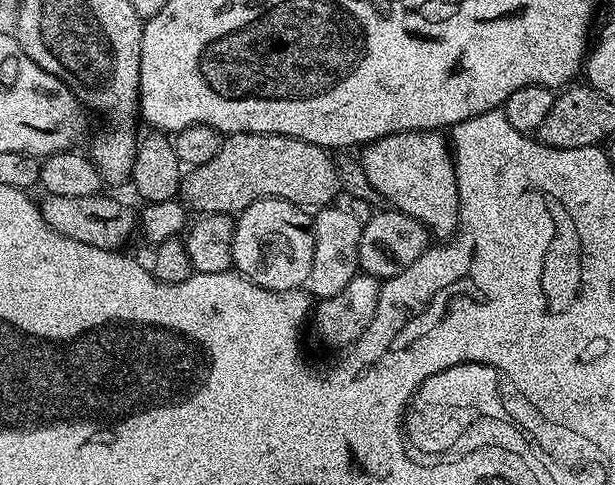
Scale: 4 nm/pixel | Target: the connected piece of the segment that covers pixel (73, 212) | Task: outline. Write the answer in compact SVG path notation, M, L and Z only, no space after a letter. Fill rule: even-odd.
M46 194L38 202L45 223L53 231L65 235L65 239L77 239L81 243L89 243L89 247L118 250L134 234L137 229L137 213L129 206L122 205L115 197L82 197L81 195Z

